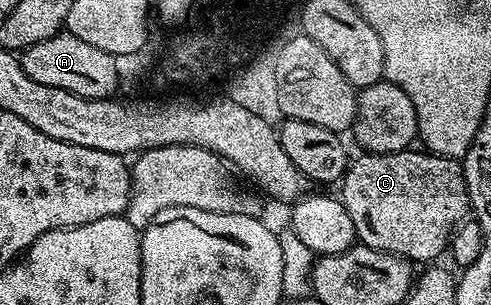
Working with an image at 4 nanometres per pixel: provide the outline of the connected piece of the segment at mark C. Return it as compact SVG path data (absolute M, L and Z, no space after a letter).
M405 150L403 152L370 152L360 154L348 165L348 171L339 181L339 199L344 201L354 222L356 239L363 247L373 248L379 252L389 252L403 260L432 262L435 256L445 255L452 235L458 225L469 215L468 191L464 181L461 161L427 150Z

